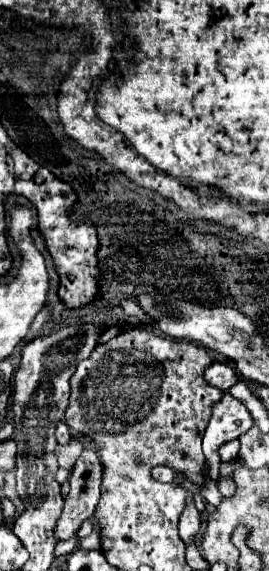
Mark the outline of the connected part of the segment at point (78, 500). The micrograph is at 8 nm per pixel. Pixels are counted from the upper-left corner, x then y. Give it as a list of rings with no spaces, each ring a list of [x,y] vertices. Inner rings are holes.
[[[86,448],[74,464],[70,476],[70,492],[66,496],[66,504],[62,516],[56,522],[54,536],[58,540],[66,540],[74,536],[80,524],[92,518],[94,508],[100,500],[100,484],[102,484],[102,462],[96,450]]]

